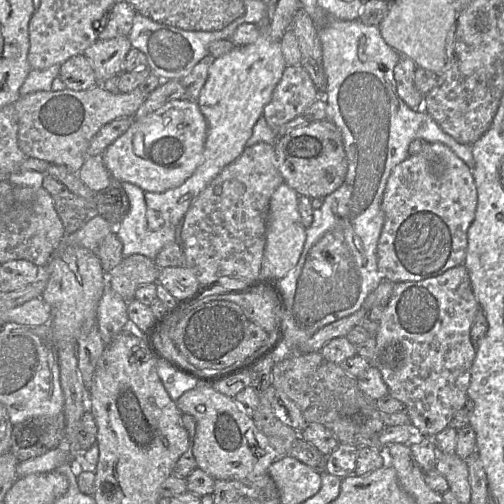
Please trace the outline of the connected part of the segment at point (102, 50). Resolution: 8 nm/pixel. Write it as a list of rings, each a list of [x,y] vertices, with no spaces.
[[[120,36],[108,40],[99,39],[85,50],[84,55],[94,69],[98,85],[124,71],[123,64],[132,47],[127,37]]]

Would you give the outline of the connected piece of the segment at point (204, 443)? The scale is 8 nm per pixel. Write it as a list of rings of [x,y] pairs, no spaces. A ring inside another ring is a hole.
[[[198,384],[184,392],[175,402],[182,413],[192,415],[196,420],[196,434],[192,453],[199,469],[215,480],[246,480],[267,474],[268,467],[277,459],[277,453],[268,438],[256,427],[254,421],[235,402],[216,391],[212,386]]]

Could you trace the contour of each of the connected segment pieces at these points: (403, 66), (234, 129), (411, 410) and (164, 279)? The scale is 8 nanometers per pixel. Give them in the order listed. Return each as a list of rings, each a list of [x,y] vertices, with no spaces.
[[[400,55],[399,61],[394,68],[394,79],[397,94],[402,101],[413,110],[423,110],[425,96],[421,95],[414,85],[416,67],[412,59]]]
[[[260,33],[254,42],[235,47],[227,54],[213,60],[208,69],[207,81],[196,101],[208,125],[202,162],[182,185],[160,193],[145,192],[147,207],[159,212],[165,223],[177,226],[201,192],[243,153],[247,147],[247,141],[252,136],[253,128],[259,118],[263,116],[264,107],[271,100],[272,93],[286,66],[280,43],[271,41],[263,33]]]
[[[463,265],[421,281],[395,283],[392,296],[383,308],[374,337],[374,356],[369,363],[380,371],[389,395],[404,404],[405,412],[420,435],[433,438],[449,426],[457,411],[466,407],[476,351],[470,339],[470,331],[479,308],[467,269]]]
[[[185,267],[160,268],[158,281],[179,302],[192,298],[204,286]]]

